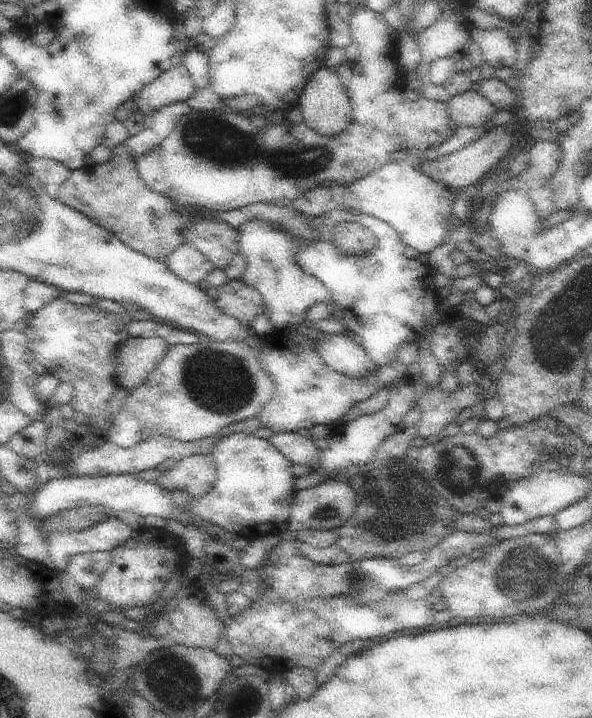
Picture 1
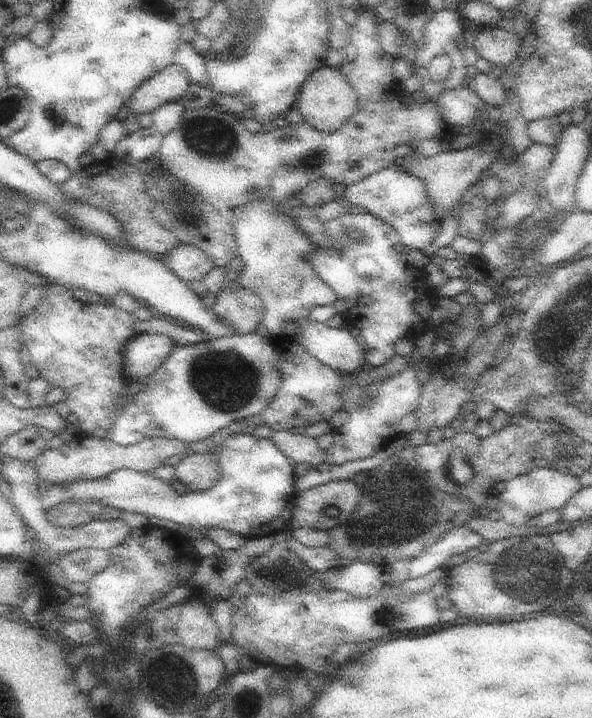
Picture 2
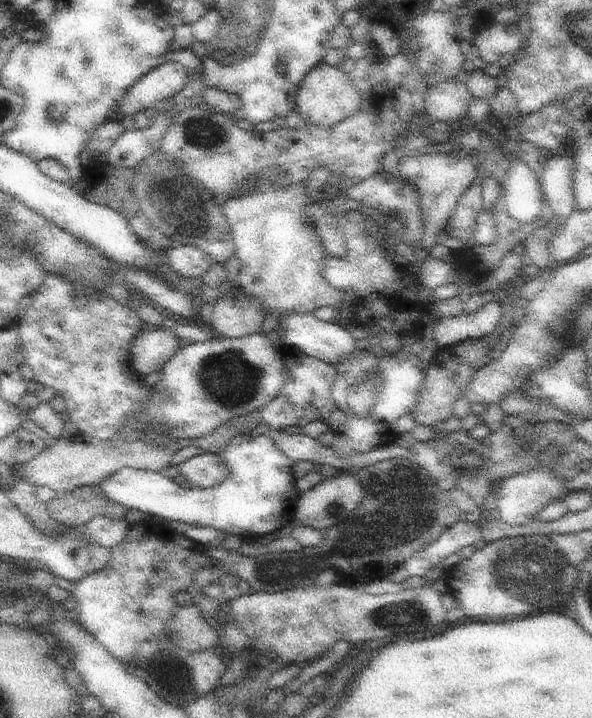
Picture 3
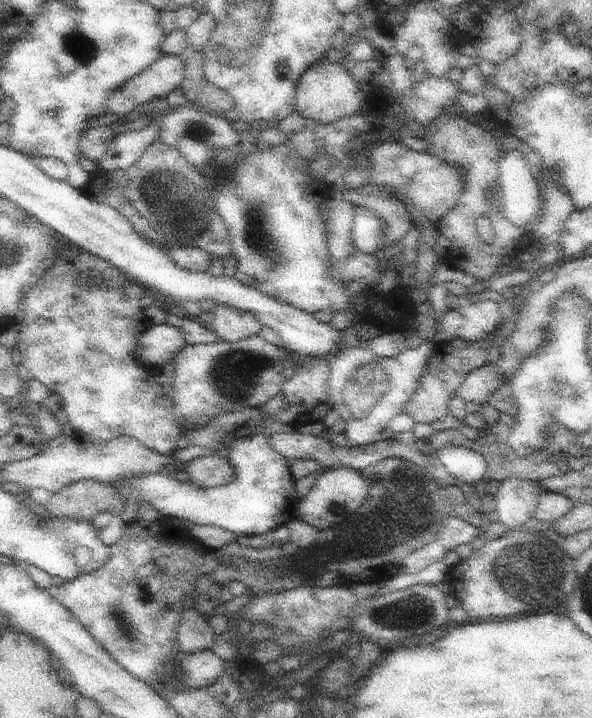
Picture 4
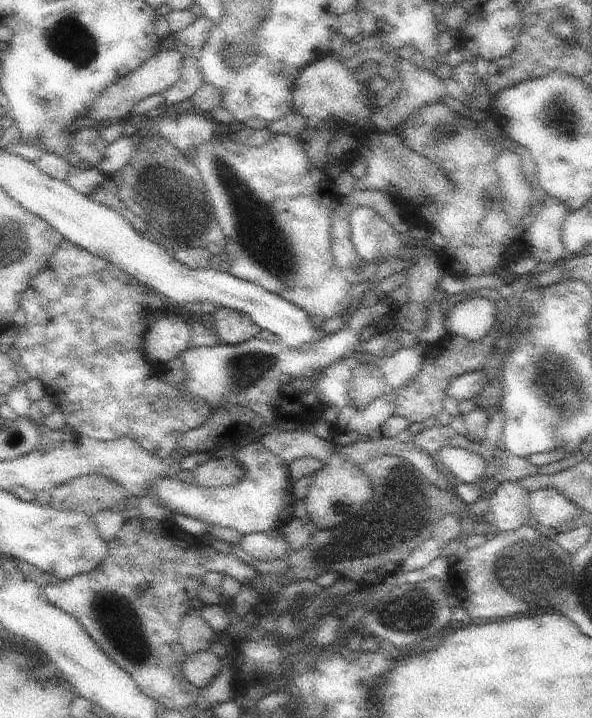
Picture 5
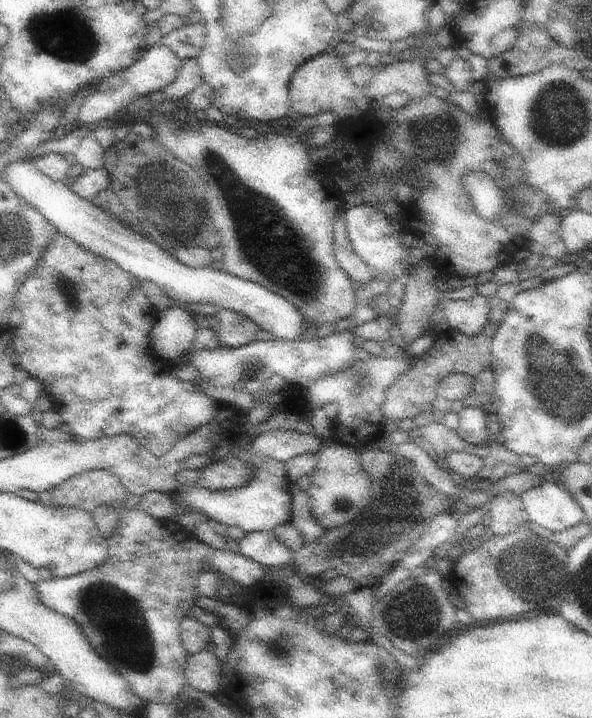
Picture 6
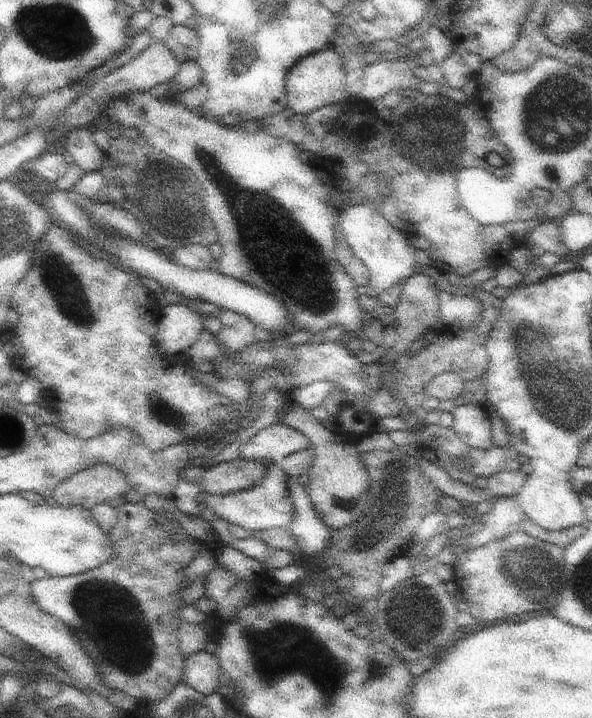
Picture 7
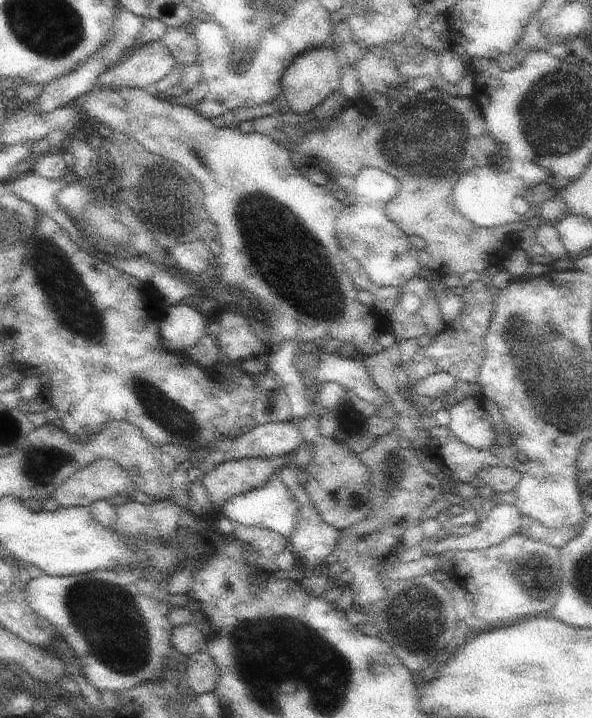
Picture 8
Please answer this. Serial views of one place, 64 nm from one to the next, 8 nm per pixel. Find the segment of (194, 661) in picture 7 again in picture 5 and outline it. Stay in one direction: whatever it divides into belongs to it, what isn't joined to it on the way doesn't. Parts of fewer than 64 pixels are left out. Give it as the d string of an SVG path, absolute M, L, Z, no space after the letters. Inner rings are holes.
M210 649L186 658L182 674L189 685L198 689L211 686L221 672L223 662Z

